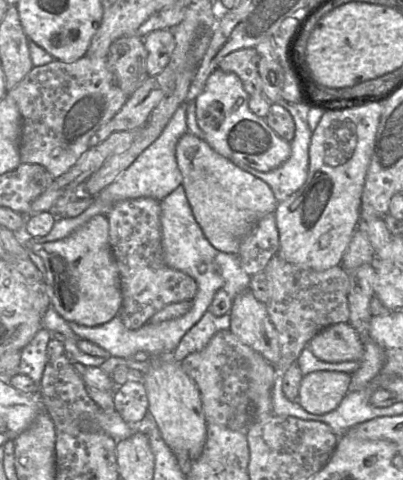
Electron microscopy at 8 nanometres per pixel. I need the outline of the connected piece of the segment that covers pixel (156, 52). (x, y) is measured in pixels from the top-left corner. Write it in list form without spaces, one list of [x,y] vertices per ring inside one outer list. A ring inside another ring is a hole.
[[[158,29],[147,34],[144,39],[147,50],[146,69],[149,76],[161,73],[171,60],[175,39],[171,29]]]

